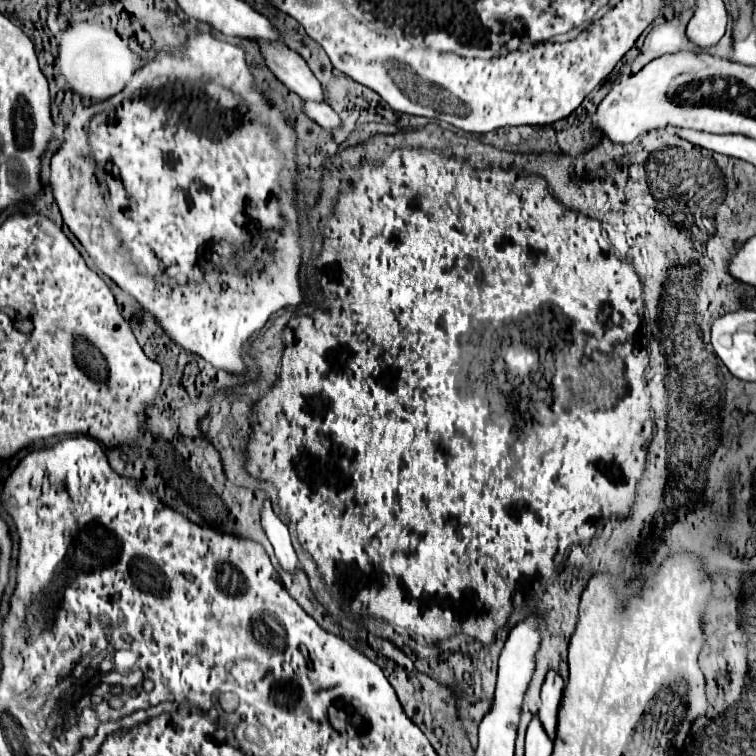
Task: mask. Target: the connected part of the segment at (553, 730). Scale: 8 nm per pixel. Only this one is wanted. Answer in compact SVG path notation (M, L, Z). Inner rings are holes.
M549 672L541 688L539 720L551 740L555 740L555 734L557 734L557 712L559 712L559 704L563 698L563 690L565 690L563 678L557 672Z

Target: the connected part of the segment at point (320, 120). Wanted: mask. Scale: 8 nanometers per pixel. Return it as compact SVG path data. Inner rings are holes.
M301 100L301 112L325 130L339 126L339 116L335 116L335 112L329 104L315 102L315 100Z

